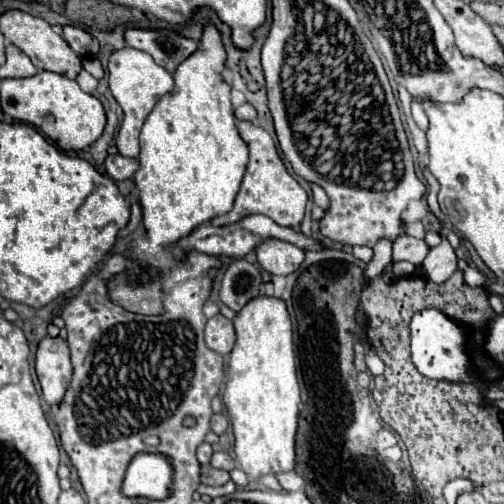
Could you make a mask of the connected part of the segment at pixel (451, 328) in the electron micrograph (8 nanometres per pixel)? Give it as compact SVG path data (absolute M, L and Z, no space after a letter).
M423 309L415 313L411 319L411 357L415 367L429 379L443 379L455 383L473 381L467 373L467 369L471 369L469 353L465 351L467 331L467 327L455 323L437 309Z

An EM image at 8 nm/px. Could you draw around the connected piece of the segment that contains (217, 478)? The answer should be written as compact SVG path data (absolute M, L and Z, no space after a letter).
M203 465L201 469L201 483L205 485L225 485L229 481L229 473L215 469L211 465Z

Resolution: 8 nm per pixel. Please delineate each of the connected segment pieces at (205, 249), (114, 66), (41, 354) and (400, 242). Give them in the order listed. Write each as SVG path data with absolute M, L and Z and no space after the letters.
M249 215L237 223L225 225L225 227L215 227L211 223L203 223L199 225L189 237L181 239L179 245L183 249L197 249L199 253L207 253L207 255L225 255L225 257L245 257L249 251L253 251L261 241L265 239L281 239L281 241L289 241L301 249L321 249L319 243L315 243L311 237L305 237L303 233L295 233L289 227L279 227L273 219L265 217L265 215Z
M125 47L121 51L115 51L109 59L109 89L115 97L115 101L121 105L123 109L123 121L117 133L117 149L121 155L125 157L137 157L139 155L139 133L141 127L147 119L147 115L151 113L151 109L155 107L155 103L159 101L159 97L163 97L165 93L169 93L173 89L173 77L161 67L157 65L151 55L133 49L133 47Z
M45 337L39 343L35 371L43 389L43 397L49 405L59 405L67 387L71 385L71 361L67 343L57 337Z
M399 235L393 241L393 263L409 261L413 265L421 265L427 253L429 253L429 247L421 239L415 239L409 235Z

